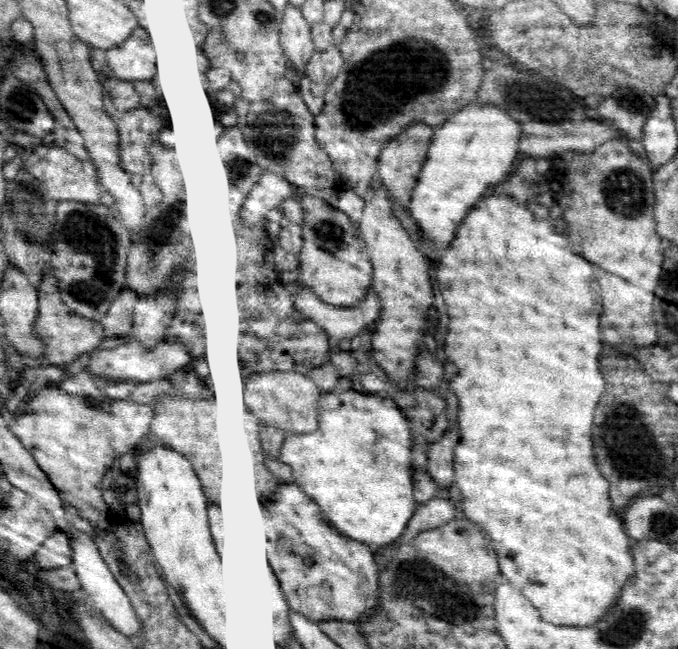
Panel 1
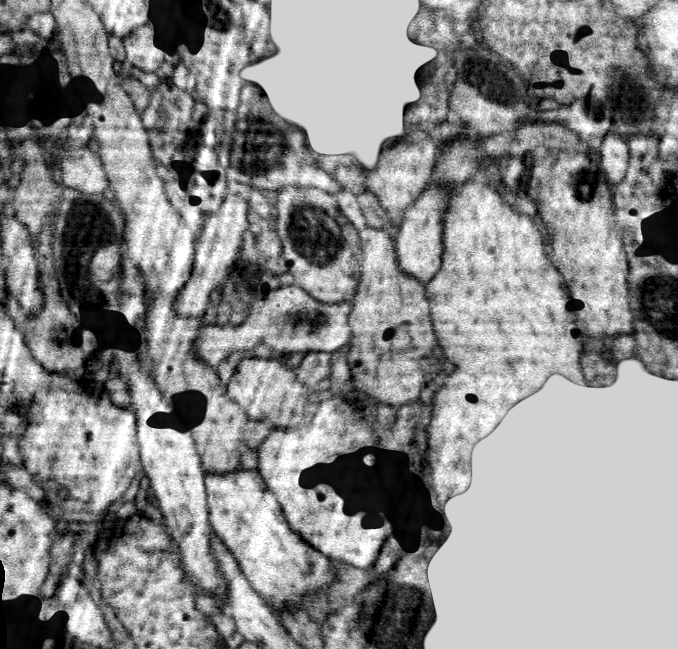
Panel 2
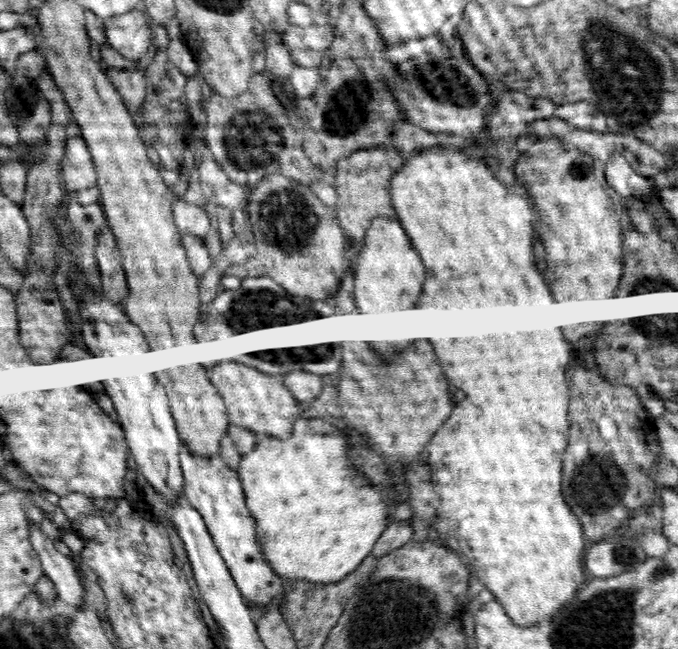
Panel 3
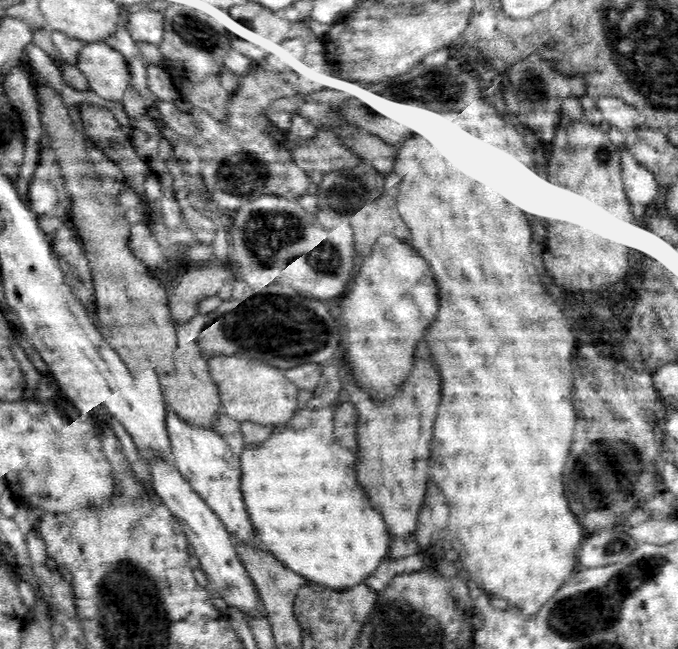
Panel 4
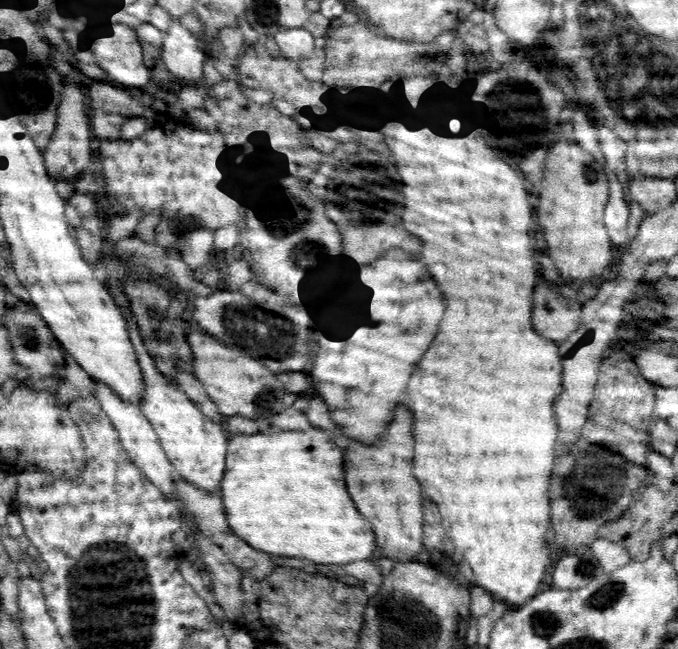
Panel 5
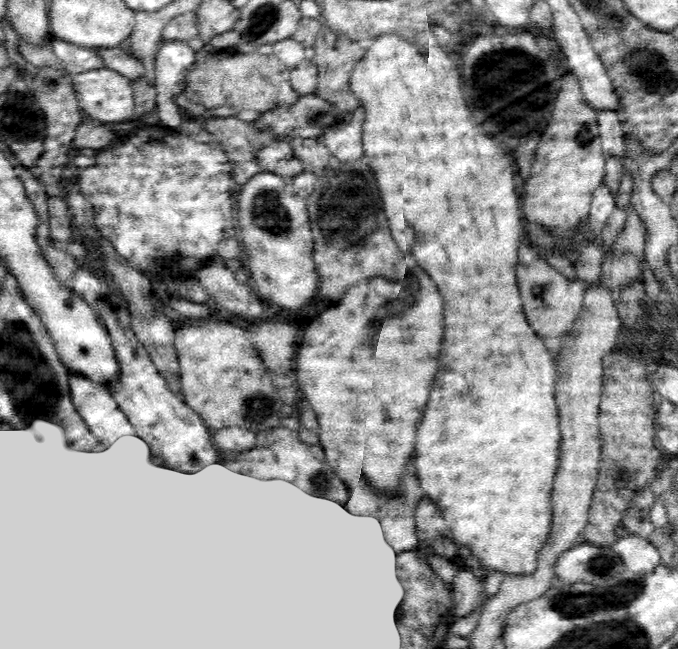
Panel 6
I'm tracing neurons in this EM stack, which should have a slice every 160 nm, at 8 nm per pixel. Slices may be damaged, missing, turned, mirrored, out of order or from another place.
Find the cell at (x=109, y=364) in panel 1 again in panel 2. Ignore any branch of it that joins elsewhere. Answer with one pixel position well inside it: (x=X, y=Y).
(x=287, y=319)

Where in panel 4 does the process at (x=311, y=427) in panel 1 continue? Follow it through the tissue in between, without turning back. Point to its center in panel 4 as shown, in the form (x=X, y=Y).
(x=250, y=393)

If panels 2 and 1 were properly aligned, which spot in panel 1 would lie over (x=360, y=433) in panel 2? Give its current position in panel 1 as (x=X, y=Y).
(x=377, y=436)

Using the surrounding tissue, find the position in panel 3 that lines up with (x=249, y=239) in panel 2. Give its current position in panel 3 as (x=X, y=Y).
(x=234, y=238)

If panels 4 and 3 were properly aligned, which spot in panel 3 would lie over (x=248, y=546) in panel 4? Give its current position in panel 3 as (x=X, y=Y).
(x=229, y=558)

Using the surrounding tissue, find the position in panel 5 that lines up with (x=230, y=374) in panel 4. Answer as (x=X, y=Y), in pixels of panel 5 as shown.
(x=225, y=374)

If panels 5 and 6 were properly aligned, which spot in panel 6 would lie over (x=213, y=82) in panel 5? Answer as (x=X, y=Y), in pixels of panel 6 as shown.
(x=210, y=103)

